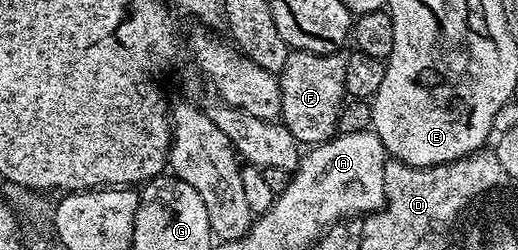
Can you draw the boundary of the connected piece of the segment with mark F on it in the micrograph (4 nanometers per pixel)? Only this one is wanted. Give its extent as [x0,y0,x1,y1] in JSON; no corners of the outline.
[278,50,348,149]

